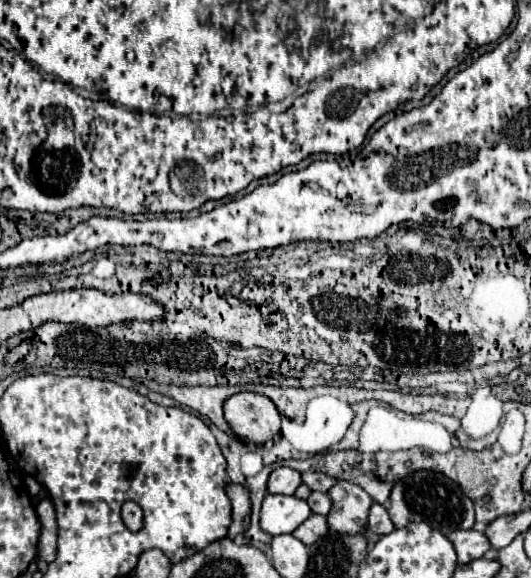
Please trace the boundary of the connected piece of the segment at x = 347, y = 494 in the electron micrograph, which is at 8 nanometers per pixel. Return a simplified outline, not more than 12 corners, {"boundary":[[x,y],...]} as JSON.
{"boundary":[[340,480],[328,490],[328,528],[366,530],[372,498]]}

